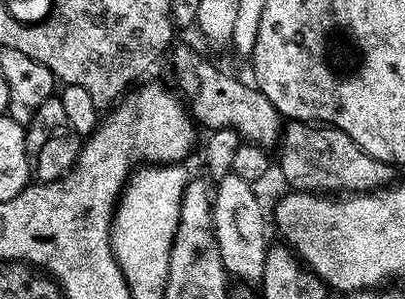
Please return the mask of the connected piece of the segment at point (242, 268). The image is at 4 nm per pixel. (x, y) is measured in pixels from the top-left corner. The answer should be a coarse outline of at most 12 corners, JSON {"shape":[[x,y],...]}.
{"shape":[[232,172],[212,191],[214,238],[231,278],[264,275],[268,213]]}

